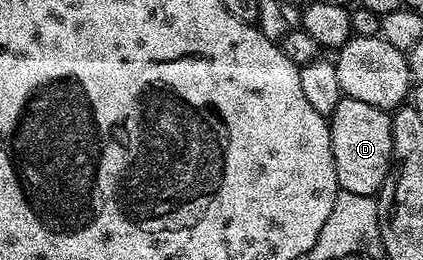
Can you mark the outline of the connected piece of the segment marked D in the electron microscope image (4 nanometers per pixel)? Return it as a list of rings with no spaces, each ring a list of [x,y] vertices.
[[[343,96],[336,110],[328,118],[332,158],[336,162],[336,178],[339,189],[352,194],[377,197],[390,173],[392,154],[391,113],[385,108],[368,106],[351,96]]]

